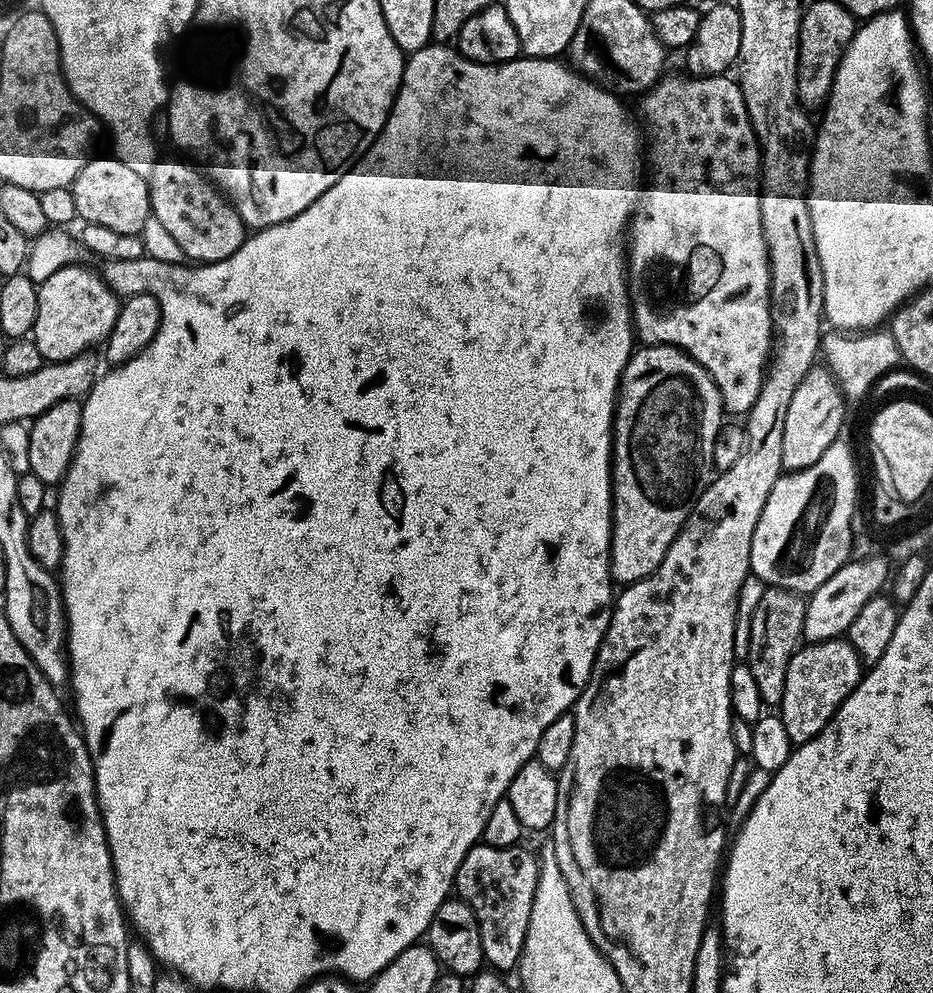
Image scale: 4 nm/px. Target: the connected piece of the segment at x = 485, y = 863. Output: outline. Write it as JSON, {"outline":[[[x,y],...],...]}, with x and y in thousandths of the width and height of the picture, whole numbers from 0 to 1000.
{"outline":[[[511,848],[499,864],[495,864],[495,872],[491,872],[488,901],[508,916],[517,941],[520,968],[537,981],[544,981],[557,970],[578,879],[576,859],[565,858],[562,852],[535,854],[518,848]]]}

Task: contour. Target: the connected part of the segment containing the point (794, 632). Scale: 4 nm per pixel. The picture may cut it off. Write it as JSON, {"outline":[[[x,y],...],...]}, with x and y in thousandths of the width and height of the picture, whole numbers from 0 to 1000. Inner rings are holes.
{"outline":[[[823,590],[817,598],[817,606],[812,606],[812,614],[808,614],[800,668],[808,679],[812,699],[819,704],[820,710],[835,711],[838,707],[838,695],[842,695],[842,675],[847,671],[847,663],[859,652],[865,613],[866,609],[859,597],[848,596],[846,592]]]}

